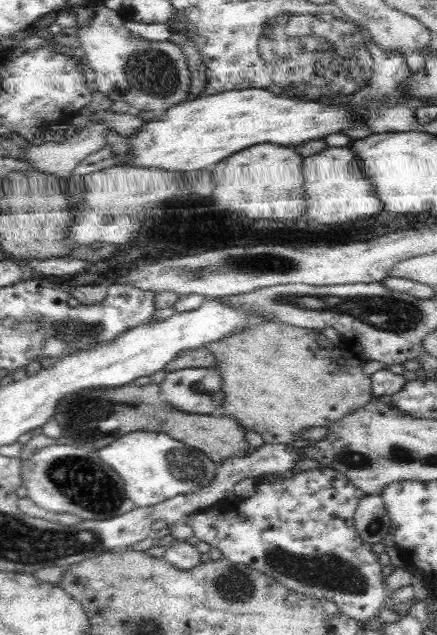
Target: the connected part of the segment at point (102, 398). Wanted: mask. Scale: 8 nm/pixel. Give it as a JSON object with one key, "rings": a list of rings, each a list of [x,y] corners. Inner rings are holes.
{"rings":[[[151,381],[140,386],[129,382],[113,389],[89,389],[67,394],[57,403],[53,418],[61,427],[61,433],[67,435],[73,443],[93,443],[99,448],[109,445],[119,435],[129,431],[151,429],[154,432],[165,432],[173,439],[203,450],[217,464],[231,455],[245,456],[247,453],[244,428],[236,420],[227,415],[183,413],[171,407],[164,399],[160,387]]]}

